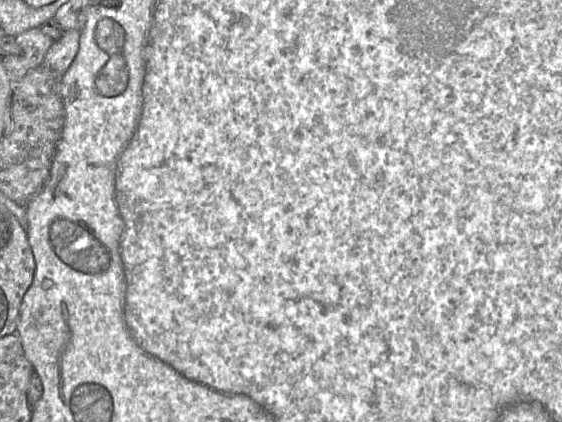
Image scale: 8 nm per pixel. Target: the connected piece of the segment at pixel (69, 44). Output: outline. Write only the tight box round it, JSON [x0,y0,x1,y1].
[43,30,79,75]

